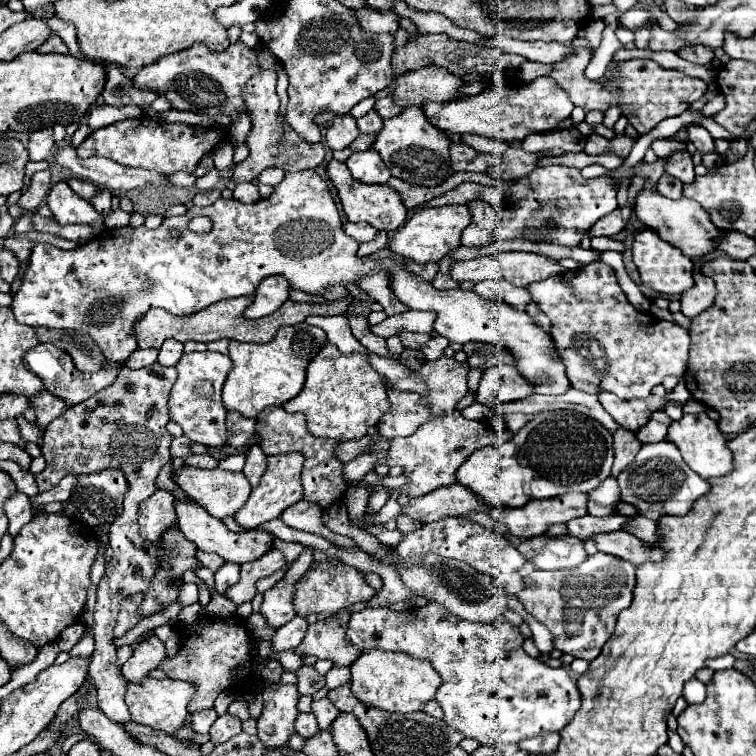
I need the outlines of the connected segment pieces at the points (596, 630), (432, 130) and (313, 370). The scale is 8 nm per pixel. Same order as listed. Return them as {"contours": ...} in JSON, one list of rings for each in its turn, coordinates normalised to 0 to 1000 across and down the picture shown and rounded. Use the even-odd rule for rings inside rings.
{"contours":[[[[787,731],[761,753],[705,755],[692,769],[694,779],[684,784],[684,792],[713,824],[724,827],[731,835],[734,858],[742,864],[755,864],[758,869],[784,874],[795,864],[800,848],[808,843],[816,813],[835,800],[840,750],[819,737]],[[745,824],[750,824],[750,837],[745,837]],[[758,829],[763,829],[763,837],[755,837],[761,835]]],[[[538,142],[530,147],[530,152],[509,160],[509,168],[501,173],[493,197],[501,200],[507,216],[517,224],[520,234],[533,237],[544,245],[575,247],[602,229],[594,213],[594,192],[597,184],[583,171],[570,165],[570,160],[554,142]]],[[[430,456],[406,485],[401,520],[374,536],[380,546],[401,546],[406,567],[417,578],[462,583],[485,575],[485,567],[499,562],[504,549],[515,544],[515,530],[501,493],[478,467],[454,470],[443,456]]]]}

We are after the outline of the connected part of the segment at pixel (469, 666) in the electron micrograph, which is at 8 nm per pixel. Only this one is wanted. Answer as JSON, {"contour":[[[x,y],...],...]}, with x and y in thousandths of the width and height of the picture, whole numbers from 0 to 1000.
{"contour":[[[565,798],[562,803],[557,806],[536,806],[536,808],[520,808],[520,806],[480,806],[475,811],[467,811],[464,819],[462,819],[462,827],[459,827],[459,848],[475,861],[488,861],[488,858],[504,858],[504,861],[528,861],[528,864],[538,864],[541,869],[546,872],[562,872],[567,874],[575,888],[583,893],[586,903],[575,919],[575,927],[581,930],[581,935],[586,938],[589,943],[589,956],[604,967],[610,967],[615,975],[623,975],[623,978],[631,978],[636,985],[663,985],[663,983],[687,983],[689,978],[697,978],[697,975],[708,975],[708,972],[716,972],[716,970],[726,970],[726,967],[742,967],[761,946],[761,940],[766,938],[769,927],[766,927],[766,914],[763,914],[763,906],[758,903],[758,898],[753,896],[750,885],[747,882],[739,882],[739,885],[729,885],[726,880],[721,880],[718,874],[708,872],[708,869],[700,869],[694,861],[692,861],[692,837],[687,835],[687,829],[681,829],[679,824],[673,821],[655,821],[655,827],[634,827],[634,824],[623,824],[623,821],[612,821],[597,811],[589,808],[586,800],[578,800],[578,798]]]}

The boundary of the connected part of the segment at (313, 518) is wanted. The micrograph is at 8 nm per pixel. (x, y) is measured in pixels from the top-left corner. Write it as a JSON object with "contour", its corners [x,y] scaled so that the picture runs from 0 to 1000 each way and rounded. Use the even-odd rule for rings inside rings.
{"contour":[[[396,663],[393,668],[385,668],[374,681],[372,681],[372,689],[388,700],[401,700],[401,702],[409,702],[409,705],[419,705],[430,713],[435,713],[438,718],[448,721],[448,724],[470,724],[470,718],[462,713],[462,710],[451,710],[451,708],[443,708],[438,705],[430,694],[427,694],[427,687],[425,687],[425,679],[427,673],[422,668],[411,668],[406,663]]]}

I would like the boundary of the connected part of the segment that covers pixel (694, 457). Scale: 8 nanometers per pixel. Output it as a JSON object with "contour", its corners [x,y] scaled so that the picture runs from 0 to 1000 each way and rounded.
{"contour":[[[906,546],[898,557],[890,557],[882,573],[882,581],[888,586],[896,589],[896,594],[901,597],[906,612],[930,634],[940,634],[940,631],[954,631],[962,628],[970,620],[970,602],[959,589],[959,578],[948,565],[948,557],[943,557],[935,546]]]}

